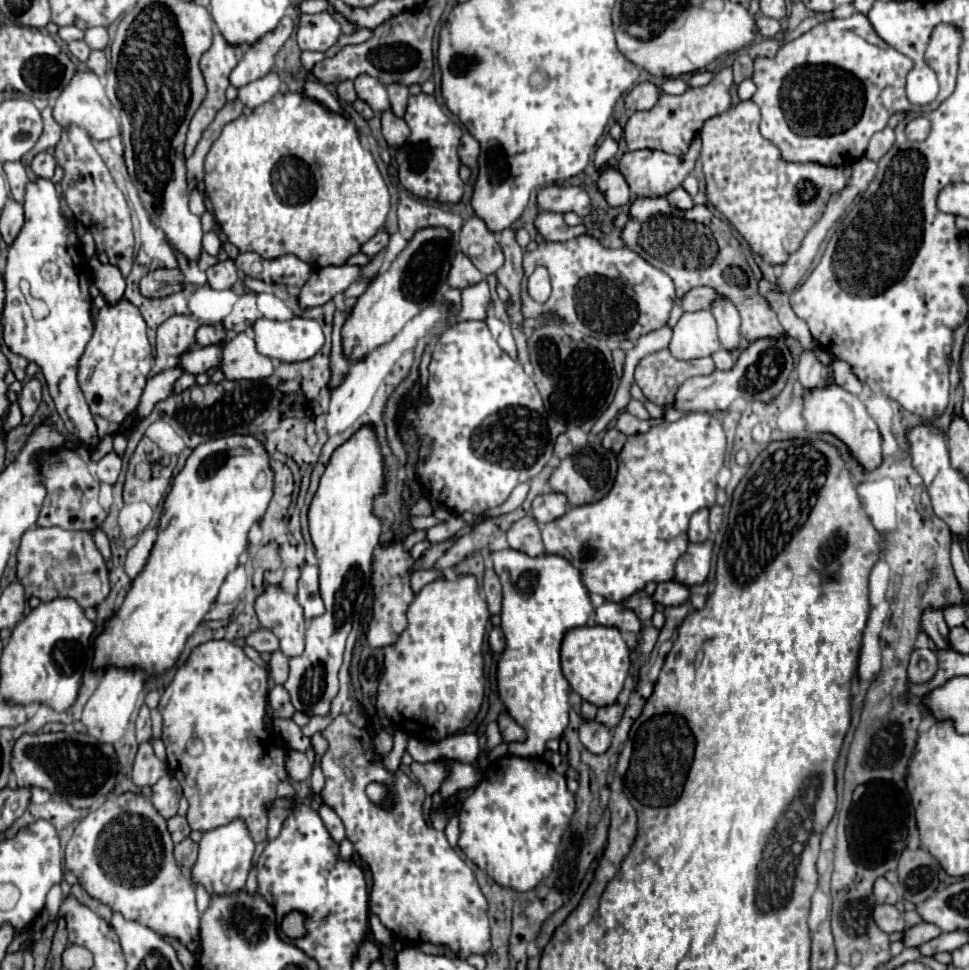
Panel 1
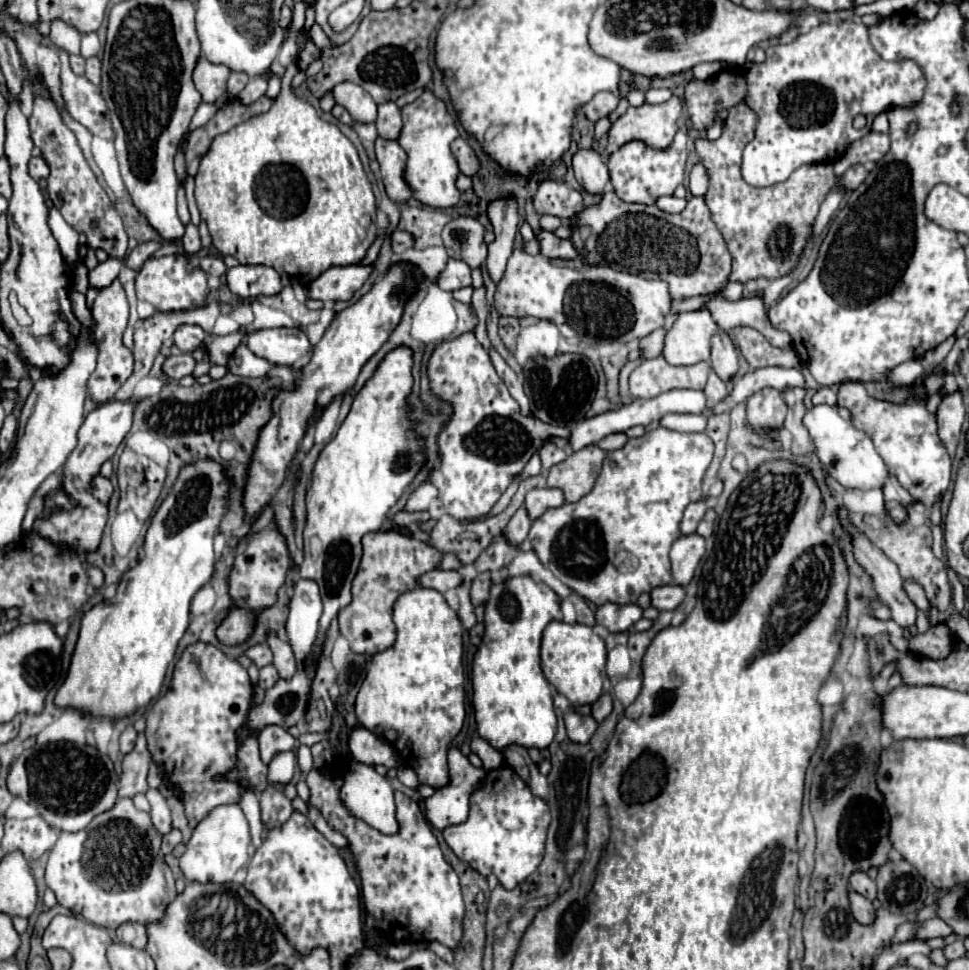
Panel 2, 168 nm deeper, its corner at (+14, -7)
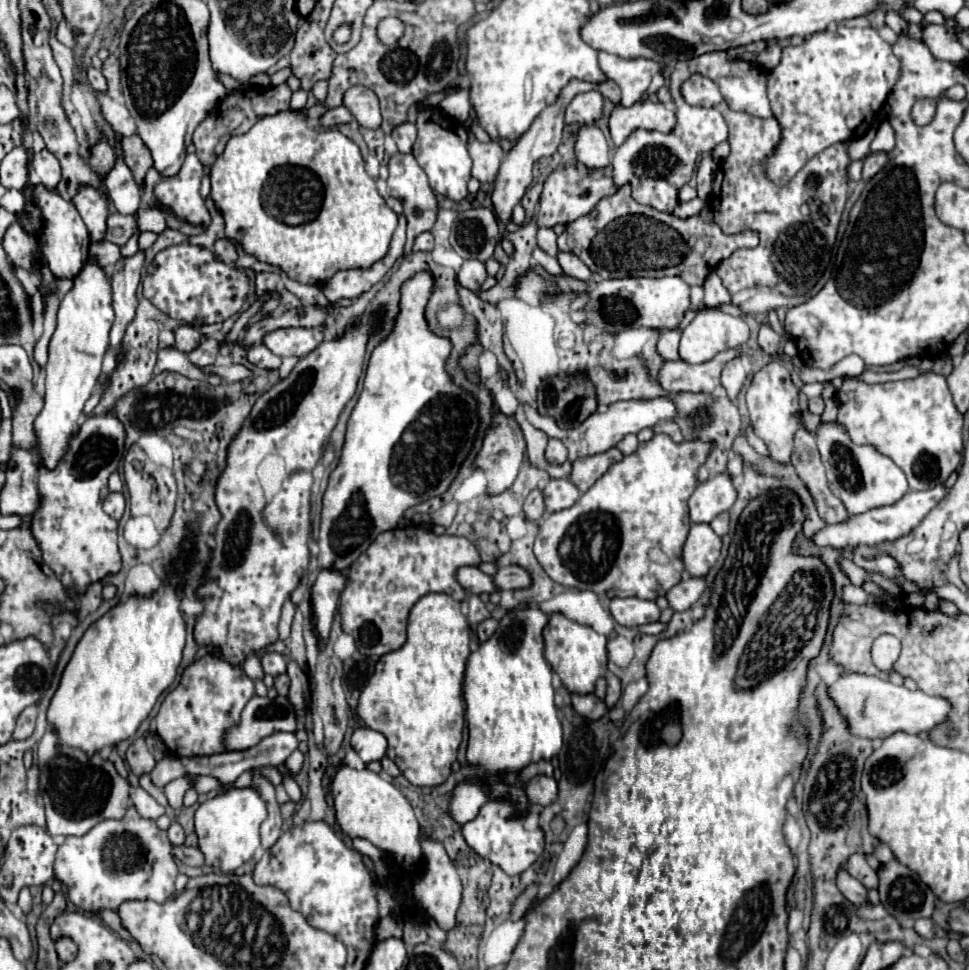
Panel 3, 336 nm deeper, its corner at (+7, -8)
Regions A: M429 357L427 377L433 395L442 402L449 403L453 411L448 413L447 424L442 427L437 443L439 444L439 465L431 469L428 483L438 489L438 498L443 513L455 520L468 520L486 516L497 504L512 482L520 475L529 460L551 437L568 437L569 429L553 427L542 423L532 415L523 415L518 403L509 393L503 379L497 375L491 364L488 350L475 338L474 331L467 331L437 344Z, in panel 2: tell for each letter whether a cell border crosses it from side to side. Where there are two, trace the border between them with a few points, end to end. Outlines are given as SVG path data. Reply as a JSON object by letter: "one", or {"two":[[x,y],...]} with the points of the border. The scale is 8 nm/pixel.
{"A":"one"}

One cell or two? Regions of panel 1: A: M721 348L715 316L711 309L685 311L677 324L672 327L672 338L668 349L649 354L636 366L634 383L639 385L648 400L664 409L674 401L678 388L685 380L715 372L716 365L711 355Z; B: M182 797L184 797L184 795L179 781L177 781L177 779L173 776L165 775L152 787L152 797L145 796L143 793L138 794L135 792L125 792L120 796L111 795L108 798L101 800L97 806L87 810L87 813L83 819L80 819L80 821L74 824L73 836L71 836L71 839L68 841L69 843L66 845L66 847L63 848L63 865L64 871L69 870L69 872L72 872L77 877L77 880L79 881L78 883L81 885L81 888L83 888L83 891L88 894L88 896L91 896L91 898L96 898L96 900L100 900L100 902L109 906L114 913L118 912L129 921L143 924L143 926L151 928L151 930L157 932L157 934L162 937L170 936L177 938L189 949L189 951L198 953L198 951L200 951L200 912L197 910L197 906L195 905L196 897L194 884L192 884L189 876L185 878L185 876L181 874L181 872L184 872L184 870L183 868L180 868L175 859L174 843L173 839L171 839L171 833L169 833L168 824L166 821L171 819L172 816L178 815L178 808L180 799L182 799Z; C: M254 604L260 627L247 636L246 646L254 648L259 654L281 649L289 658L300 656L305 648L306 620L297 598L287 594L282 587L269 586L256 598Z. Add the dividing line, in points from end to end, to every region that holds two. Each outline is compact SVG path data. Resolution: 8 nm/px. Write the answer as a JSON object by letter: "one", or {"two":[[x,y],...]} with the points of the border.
{"A":{"two":[[667,349],[673,356],[679,359],[687,360],[696,357],[710,357]]},"B":{"two":[[150,797],[149,799],[155,809],[165,820]]},"C":{"two":[[260,627],[264,626],[276,637],[280,648]]}}

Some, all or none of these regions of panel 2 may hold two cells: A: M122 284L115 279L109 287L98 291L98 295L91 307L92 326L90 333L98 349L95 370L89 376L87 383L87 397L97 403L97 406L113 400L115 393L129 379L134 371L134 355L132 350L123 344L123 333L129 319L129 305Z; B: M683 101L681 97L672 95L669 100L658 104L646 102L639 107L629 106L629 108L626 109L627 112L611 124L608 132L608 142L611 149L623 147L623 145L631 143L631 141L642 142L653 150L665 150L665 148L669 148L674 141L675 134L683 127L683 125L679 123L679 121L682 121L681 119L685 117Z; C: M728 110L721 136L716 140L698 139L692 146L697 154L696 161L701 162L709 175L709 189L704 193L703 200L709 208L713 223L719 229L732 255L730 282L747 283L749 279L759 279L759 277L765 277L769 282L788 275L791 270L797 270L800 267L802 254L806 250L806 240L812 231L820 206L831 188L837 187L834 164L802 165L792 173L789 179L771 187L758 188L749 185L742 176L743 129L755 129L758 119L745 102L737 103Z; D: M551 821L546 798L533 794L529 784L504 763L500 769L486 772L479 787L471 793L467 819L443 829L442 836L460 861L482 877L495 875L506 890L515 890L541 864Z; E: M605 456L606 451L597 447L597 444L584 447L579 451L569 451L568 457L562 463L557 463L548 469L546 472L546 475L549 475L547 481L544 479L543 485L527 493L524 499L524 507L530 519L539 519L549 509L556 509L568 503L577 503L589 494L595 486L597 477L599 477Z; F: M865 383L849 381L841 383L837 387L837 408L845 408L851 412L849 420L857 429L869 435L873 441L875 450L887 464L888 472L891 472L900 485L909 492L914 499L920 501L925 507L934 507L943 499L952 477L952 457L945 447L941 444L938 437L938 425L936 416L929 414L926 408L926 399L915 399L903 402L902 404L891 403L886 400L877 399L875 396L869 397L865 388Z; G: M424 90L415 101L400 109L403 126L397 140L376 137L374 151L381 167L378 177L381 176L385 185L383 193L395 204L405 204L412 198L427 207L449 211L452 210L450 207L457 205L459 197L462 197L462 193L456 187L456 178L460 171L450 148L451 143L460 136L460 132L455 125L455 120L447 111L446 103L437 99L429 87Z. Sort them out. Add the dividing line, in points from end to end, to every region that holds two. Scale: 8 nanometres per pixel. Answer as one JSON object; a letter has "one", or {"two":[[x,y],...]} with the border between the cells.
{"A":"one","B":"one","C":"one","D":"one","E":{"two":[[543,484],[558,488],[566,503]]},"F":"one","G":{"two":[[397,140],[406,155],[402,177],[412,197]]}}

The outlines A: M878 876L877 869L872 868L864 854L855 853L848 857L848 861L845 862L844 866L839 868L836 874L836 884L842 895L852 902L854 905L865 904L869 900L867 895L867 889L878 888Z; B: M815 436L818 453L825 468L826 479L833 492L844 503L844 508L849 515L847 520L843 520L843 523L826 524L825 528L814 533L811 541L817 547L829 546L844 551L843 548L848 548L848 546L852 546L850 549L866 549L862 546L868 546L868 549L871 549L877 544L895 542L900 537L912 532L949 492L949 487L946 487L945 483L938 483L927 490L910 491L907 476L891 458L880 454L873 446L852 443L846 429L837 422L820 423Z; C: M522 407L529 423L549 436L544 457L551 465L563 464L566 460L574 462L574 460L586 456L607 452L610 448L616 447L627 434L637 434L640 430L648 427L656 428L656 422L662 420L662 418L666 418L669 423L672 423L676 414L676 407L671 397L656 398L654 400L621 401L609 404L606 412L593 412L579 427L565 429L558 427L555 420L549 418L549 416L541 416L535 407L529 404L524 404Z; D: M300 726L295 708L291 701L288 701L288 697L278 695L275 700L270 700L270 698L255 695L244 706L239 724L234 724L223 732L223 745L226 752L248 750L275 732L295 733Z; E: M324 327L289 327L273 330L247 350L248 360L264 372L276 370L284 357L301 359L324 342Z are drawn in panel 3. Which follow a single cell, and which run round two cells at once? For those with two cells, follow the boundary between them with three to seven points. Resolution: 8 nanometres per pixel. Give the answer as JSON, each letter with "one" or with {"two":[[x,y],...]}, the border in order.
{"A":{"two":[[844,866],[847,871],[867,888]]},"B":{"two":[[909,491],[898,501],[889,505],[874,507],[861,513],[849,515]]},"C":{"two":[[549,437],[556,437],[563,443],[567,452],[567,459]]},"D":"one","E":{"two":[[261,342],[272,351],[282,358]]}}

